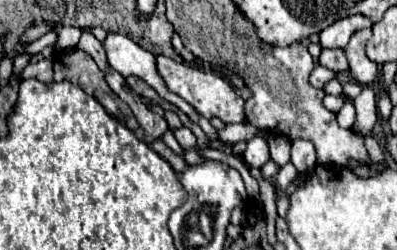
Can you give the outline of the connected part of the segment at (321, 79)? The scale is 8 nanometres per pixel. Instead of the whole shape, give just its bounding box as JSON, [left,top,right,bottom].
[310,65,336,89]

